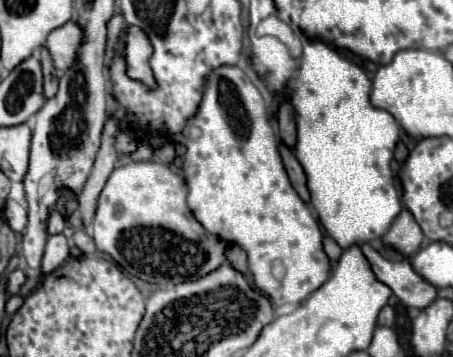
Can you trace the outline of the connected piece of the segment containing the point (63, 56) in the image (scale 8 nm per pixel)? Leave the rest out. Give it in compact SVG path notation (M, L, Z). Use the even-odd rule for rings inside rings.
M70 20L64 26L58 26L58 30L52 30L46 38L46 48L50 52L54 68L66 70L66 66L74 62L74 50L78 50L78 26L74 26Z

